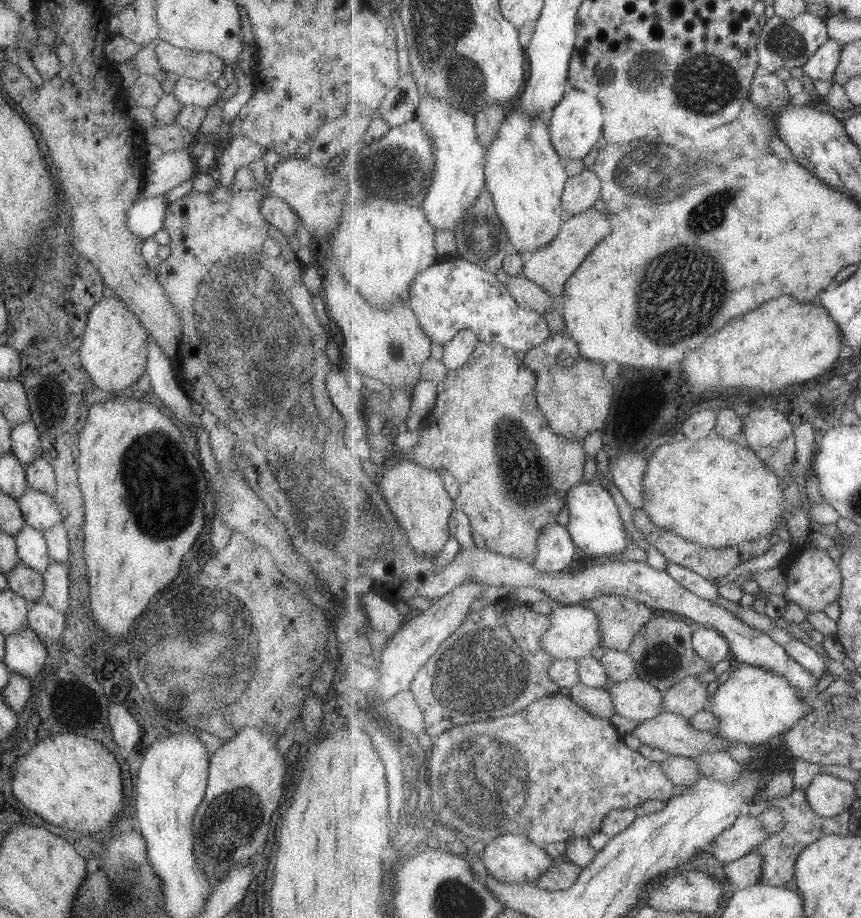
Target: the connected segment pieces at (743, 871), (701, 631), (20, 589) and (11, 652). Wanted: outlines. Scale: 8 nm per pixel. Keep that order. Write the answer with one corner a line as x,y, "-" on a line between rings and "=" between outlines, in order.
755,849
748,852
743,858
725,864
725,874
729,885
733,886
733,890
744,889
762,880
762,872
764,871
764,858
762,854
=
703,626
695,631
692,644
695,652
713,666
733,655
727,638
712,627
=
23,564
12,568
6,575
8,589
24,598
29,604
37,603
43,596
42,576
=
29,627
5,637
4,649
2,663
9,672
26,679
37,676
46,664
44,644

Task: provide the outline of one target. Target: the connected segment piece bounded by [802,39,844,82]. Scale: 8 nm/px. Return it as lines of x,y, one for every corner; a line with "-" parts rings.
829,39
815,54
807,61
803,68
803,74
813,80
832,81
837,67
839,66
844,45
833,39

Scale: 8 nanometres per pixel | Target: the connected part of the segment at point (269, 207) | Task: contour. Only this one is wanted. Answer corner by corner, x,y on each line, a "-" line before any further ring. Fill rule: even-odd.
266,194
260,206
263,218
277,230
280,230
286,238
296,238
298,216
294,210
280,198

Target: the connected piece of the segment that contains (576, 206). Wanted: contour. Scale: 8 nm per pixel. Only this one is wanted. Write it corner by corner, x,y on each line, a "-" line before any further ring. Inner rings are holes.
584,169
579,175
567,180
562,197
562,206
566,217
573,217
587,212
602,199
603,182
599,176
589,169

